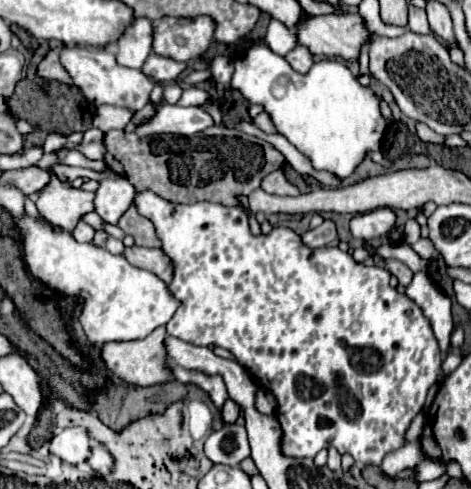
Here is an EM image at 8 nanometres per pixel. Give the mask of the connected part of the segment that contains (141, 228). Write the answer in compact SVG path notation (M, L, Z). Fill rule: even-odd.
M132 204L132 206L122 214L122 218L118 220L118 226L120 226L126 234L134 236L136 246L146 246L146 248L160 248L160 246L162 246L162 242L160 242L160 238L158 238L158 234L156 234L156 228L154 228L154 224L152 224L152 220L144 218L144 216L138 212L136 204Z

